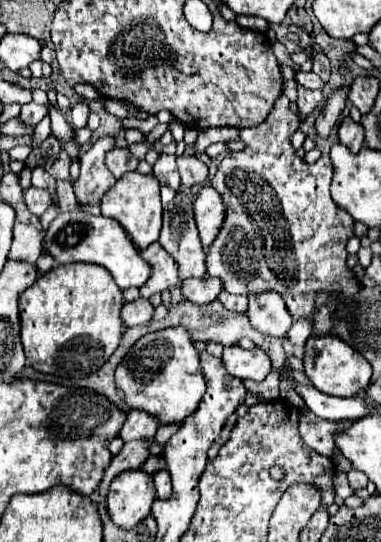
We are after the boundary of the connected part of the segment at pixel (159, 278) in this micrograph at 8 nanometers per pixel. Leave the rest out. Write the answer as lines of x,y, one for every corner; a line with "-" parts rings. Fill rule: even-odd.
154,242
146,250
142,250
140,256
152,264
152,276
140,288
140,296
150,298
156,292
164,292
164,290
170,290
170,288
182,284
182,280
178,276
178,264
174,262
174,258
168,256
168,252
164,252
164,248
158,242

